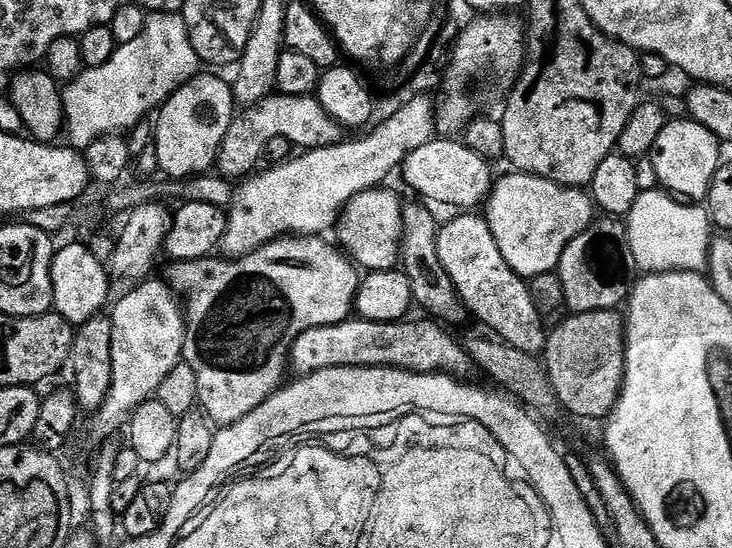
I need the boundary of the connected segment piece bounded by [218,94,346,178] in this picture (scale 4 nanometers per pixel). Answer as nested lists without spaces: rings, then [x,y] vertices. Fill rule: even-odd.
[[[273,94],[252,108],[244,108],[226,131],[218,159],[219,175],[225,178],[247,178],[264,160],[264,147],[270,138],[286,138],[297,149],[309,150],[339,144],[346,136],[344,129],[320,104],[315,95],[286,96]]]

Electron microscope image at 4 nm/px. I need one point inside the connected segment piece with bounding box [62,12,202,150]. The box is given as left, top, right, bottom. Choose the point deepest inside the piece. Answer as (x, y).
(114, 98)

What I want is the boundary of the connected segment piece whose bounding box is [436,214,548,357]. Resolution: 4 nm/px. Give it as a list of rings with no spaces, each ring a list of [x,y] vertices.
[[[483,215],[453,216],[456,217],[445,228],[443,225],[437,231],[436,241],[438,258],[442,258],[442,266],[446,266],[446,274],[450,274],[460,300],[473,317],[477,316],[488,327],[485,329],[489,333],[514,346],[514,350],[539,357],[548,344],[548,332],[534,306],[534,298],[530,298],[528,281],[506,266],[506,258],[502,258],[502,250],[498,250],[498,242],[494,242]]]

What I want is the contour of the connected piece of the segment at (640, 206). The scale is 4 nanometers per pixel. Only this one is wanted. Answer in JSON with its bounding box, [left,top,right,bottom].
[626,190,714,273]

